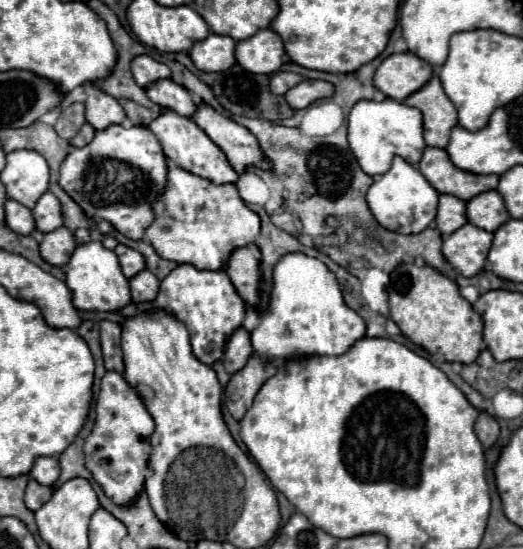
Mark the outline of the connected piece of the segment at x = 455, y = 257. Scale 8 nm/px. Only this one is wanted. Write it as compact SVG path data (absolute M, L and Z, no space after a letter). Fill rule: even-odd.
M462 225L442 241L442 253L446 261L464 277L474 277L482 271L486 253L490 251L492 233L478 229L476 225Z

